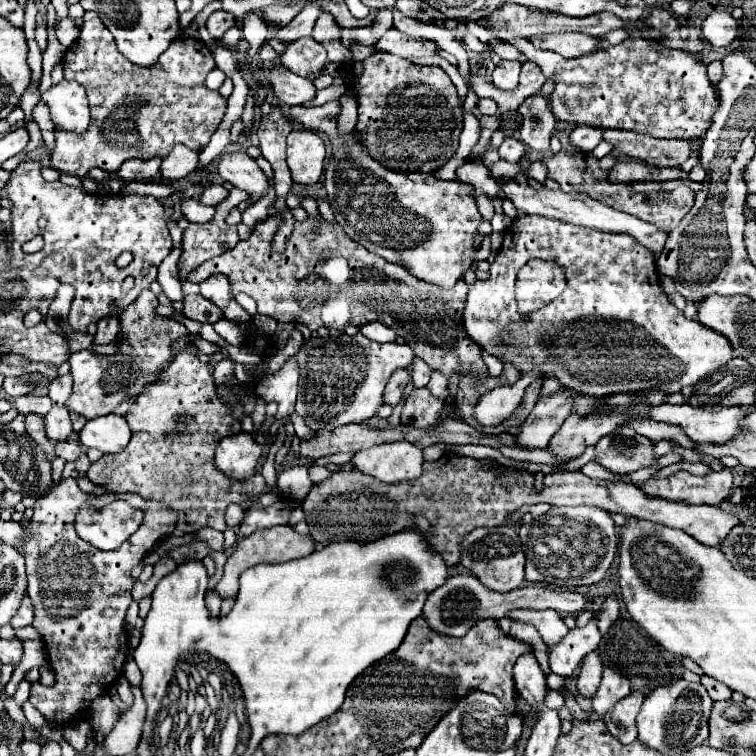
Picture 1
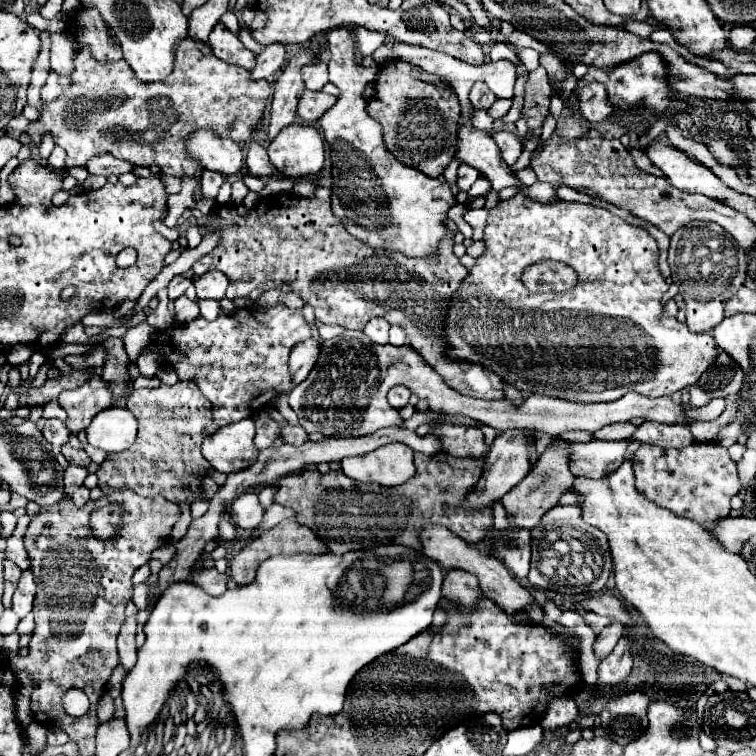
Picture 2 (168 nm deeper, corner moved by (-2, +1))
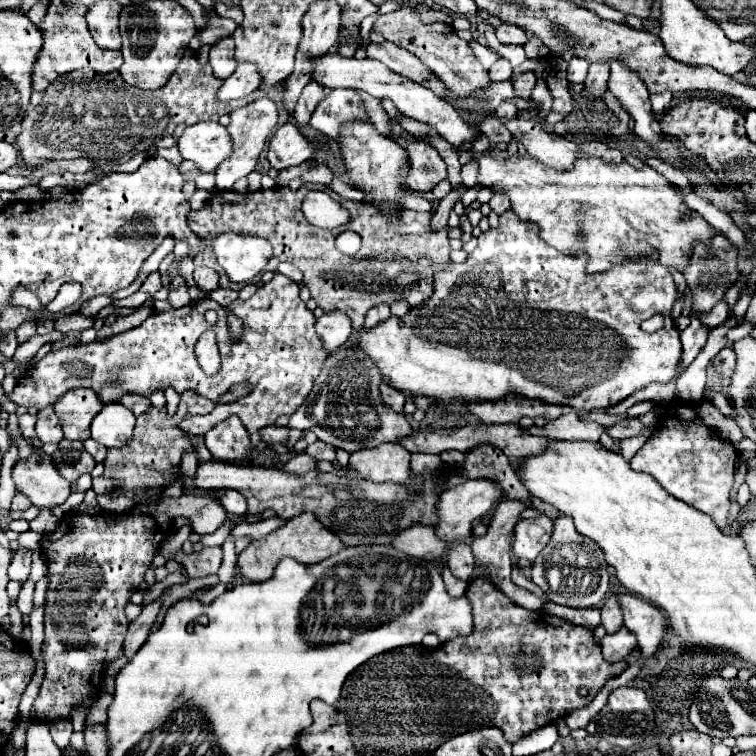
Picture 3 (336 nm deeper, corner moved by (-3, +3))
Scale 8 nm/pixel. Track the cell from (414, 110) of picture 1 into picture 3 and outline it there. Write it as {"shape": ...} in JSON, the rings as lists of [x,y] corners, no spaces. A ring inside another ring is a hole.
{"shape":[[[389,119],[389,127],[393,131],[399,131],[399,137],[395,141],[407,151],[411,161],[411,173],[405,181],[409,189],[431,191],[439,181],[447,179],[445,161],[425,137],[415,137],[407,131],[401,135],[401,123],[397,119]]]}

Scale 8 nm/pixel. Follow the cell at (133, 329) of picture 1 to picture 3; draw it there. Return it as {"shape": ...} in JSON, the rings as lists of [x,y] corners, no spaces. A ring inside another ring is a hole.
{"shape":[[[73,389],[55,403],[55,413],[63,427],[65,439],[85,441],[89,437],[91,419],[101,411],[103,403],[93,389]]]}

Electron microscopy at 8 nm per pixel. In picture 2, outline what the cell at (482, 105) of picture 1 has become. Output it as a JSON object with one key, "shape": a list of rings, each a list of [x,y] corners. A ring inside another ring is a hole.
{"shape":[[[496,99],[496,103],[488,109],[488,113],[492,119],[502,119],[510,111],[510,107],[512,107],[512,99]]]}

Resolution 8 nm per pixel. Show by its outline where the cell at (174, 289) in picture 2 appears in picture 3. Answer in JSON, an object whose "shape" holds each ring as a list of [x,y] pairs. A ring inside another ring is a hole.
{"shape":[[[175,277],[169,285],[169,299],[167,299],[175,309],[189,305],[189,293],[187,293],[187,283],[183,277]]]}

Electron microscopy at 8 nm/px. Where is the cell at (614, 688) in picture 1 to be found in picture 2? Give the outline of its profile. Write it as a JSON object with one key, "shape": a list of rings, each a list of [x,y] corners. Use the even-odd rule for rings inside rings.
{"shape":[[[628,633],[622,635],[618,645],[612,649],[606,659],[598,665],[598,683],[600,685],[618,685],[630,675],[632,669],[632,653],[630,653],[630,641]]]}

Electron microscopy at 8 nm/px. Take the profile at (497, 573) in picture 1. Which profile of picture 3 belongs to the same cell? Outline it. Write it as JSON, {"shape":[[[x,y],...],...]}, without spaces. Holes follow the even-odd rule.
{"shape":[[[537,517],[537,519],[523,519],[517,523],[515,529],[515,541],[513,541],[513,553],[517,559],[535,561],[535,557],[541,553],[541,549],[549,543],[553,523],[549,517]]]}

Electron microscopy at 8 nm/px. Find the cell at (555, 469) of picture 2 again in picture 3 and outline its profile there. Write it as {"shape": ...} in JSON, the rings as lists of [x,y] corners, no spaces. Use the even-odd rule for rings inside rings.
{"shape":[[[499,501],[497,503],[497,509],[495,509],[495,515],[489,523],[489,531],[485,537],[479,537],[471,543],[471,549],[473,549],[473,555],[475,555],[475,575],[473,577],[483,577],[483,573],[491,573],[491,581],[493,585],[503,591],[515,605],[521,605],[529,611],[537,611],[543,607],[543,601],[539,597],[535,597],[531,591],[527,589],[521,589],[517,587],[513,581],[511,581],[511,543],[513,541],[513,533],[515,533],[515,525],[517,521],[521,519],[521,513],[527,509],[527,505],[523,505],[523,501]]]}

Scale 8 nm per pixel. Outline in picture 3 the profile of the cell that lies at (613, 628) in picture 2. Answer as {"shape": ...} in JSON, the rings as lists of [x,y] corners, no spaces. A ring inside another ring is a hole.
{"shape":[[[613,595],[601,607],[601,625],[605,627],[605,631],[609,635],[617,633],[621,629],[621,625],[623,625],[623,615],[621,615],[621,609],[619,609]]]}

